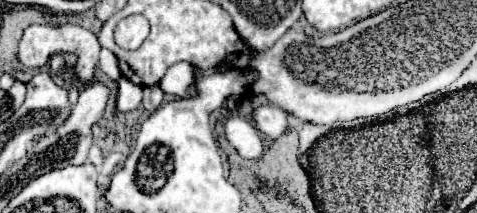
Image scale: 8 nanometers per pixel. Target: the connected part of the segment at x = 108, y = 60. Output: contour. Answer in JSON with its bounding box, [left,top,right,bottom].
[99,50,122,81]

